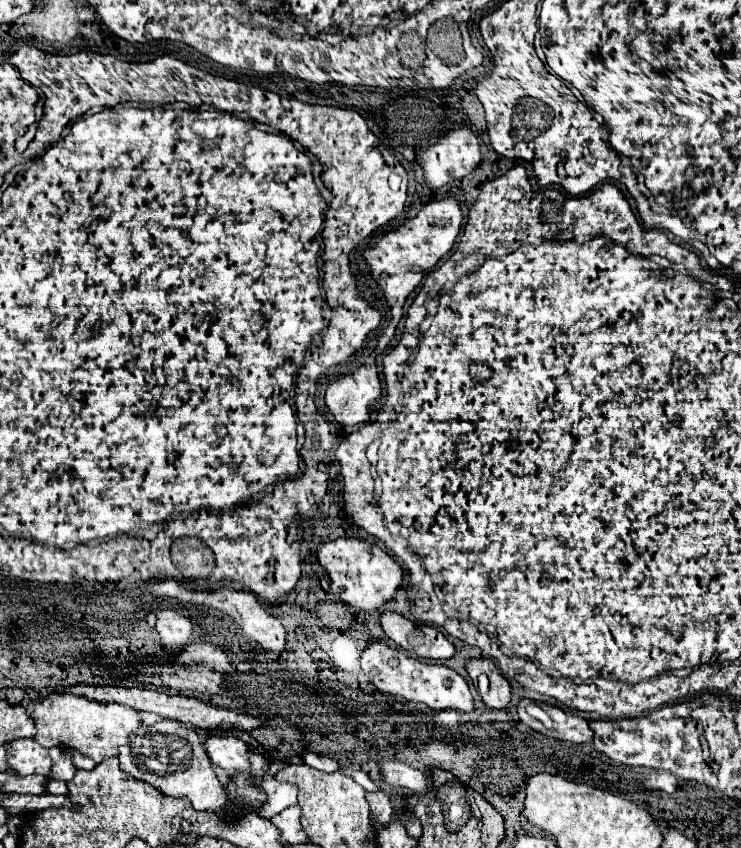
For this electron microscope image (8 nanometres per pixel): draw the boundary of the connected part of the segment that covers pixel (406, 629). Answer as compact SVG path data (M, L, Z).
M383 612L381 626L385 634L403 650L427 660L447 660L453 656L453 644L435 628L411 622L397 612Z

